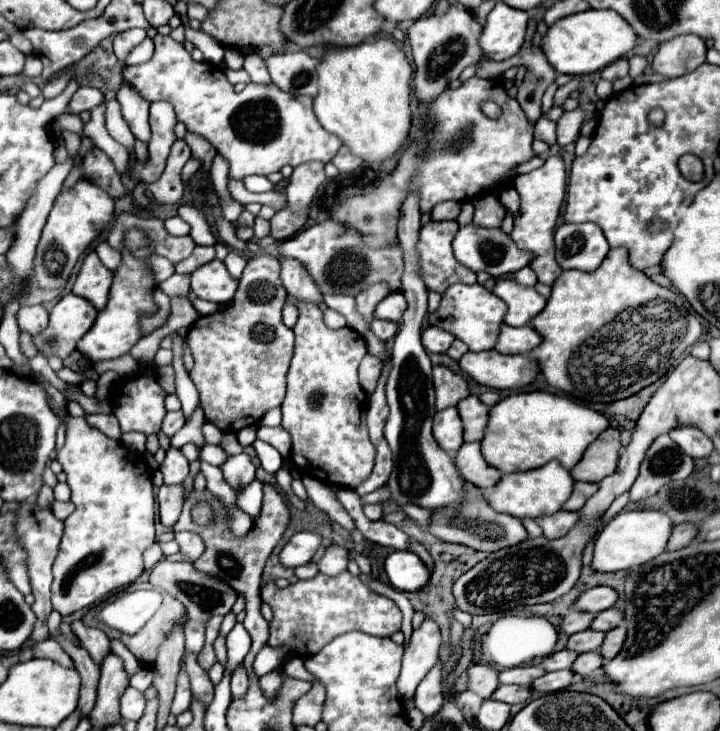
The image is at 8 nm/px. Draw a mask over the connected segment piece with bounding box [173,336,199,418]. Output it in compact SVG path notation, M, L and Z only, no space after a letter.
M175 336L175 346L173 346L173 368L177 372L177 396L181 400L181 406L183 406L183 412L185 412L185 418L191 416L191 412L195 410L197 402L199 402L199 394L197 394L197 388L193 386L193 382L189 382L189 376L187 376L187 370L183 368L183 360L181 360L181 338Z

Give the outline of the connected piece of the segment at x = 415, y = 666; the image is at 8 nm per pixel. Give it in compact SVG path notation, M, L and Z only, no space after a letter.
M425 618L423 624L413 630L413 638L403 654L403 668L397 680L397 692L403 702L409 702L415 696L419 682L439 662L439 646L439 626L433 620Z

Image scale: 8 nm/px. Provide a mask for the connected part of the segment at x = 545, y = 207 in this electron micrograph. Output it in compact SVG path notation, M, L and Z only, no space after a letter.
M557 154L557 156L549 156L541 168L529 174L517 176L513 184L521 196L521 216L515 218L515 228L511 238L517 244L517 248L533 254L529 268L533 268L533 272L537 274L537 280L547 286L551 286L557 280L557 276L563 272L563 268L555 260L553 234L555 234L555 224L563 206L563 198L565 198L565 182L567 182L567 176L563 168L563 158Z

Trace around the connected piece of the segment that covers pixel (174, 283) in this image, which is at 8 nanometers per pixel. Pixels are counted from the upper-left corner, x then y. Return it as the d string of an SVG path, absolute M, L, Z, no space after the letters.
M173 274L169 280L161 282L159 288L171 296L187 296L189 294L189 274Z

